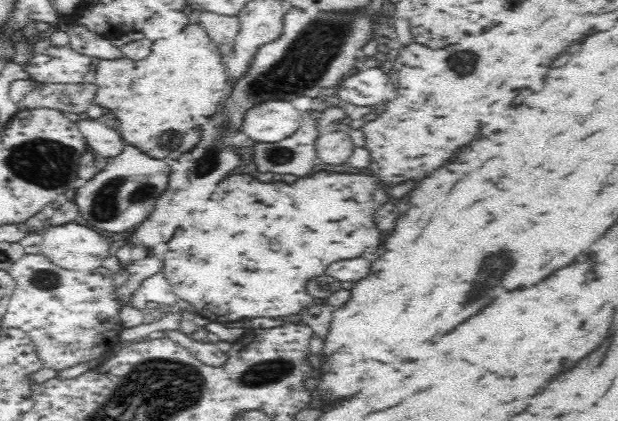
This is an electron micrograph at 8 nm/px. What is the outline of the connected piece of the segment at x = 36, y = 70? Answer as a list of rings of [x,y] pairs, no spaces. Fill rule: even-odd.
[[[42,39],[36,43],[33,57],[24,68],[35,82],[79,84],[91,69],[91,59],[67,46],[54,46],[50,40]]]

